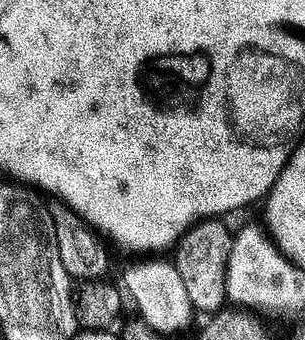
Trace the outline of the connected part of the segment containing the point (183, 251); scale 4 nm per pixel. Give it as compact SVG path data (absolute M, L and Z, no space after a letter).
M207 219L193 226L176 246L178 257L173 258L174 266L180 271L180 279L184 279L184 287L188 287L188 299L192 299L192 307L199 314L217 315L224 309L226 276L235 234L222 224L226 223Z

